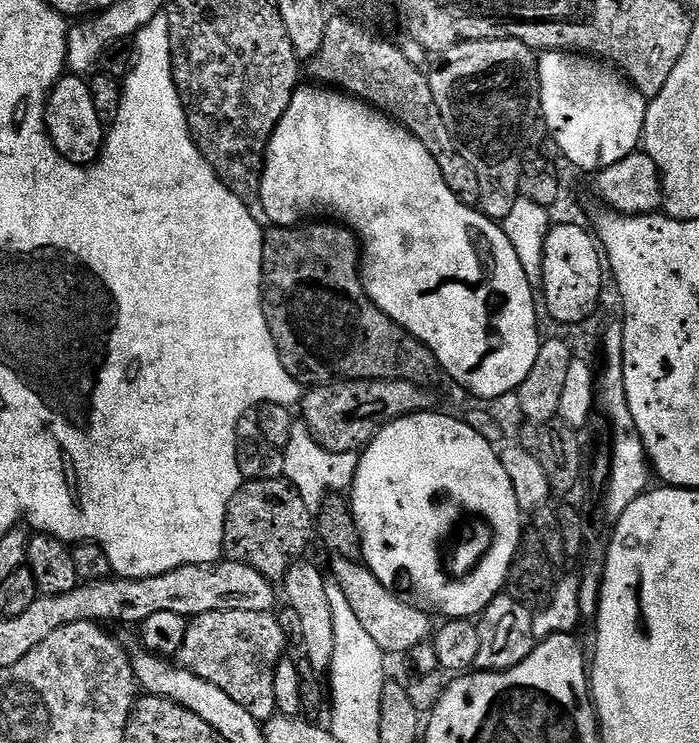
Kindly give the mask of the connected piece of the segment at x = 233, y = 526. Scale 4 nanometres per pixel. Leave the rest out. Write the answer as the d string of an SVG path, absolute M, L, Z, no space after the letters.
M284 478L241 483L240 489L228 504L228 513L224 519L223 555L234 562L257 568L267 580L283 581L293 561L299 561L305 555L303 552L307 550L311 540L314 540L314 512L303 502L294 485Z

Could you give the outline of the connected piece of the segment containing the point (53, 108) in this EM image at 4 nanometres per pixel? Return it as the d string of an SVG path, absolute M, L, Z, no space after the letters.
M65 74L56 81L48 104L44 108L44 124L52 145L72 164L89 165L100 159L106 143L106 125L94 111L94 98L90 98L90 83L83 75Z

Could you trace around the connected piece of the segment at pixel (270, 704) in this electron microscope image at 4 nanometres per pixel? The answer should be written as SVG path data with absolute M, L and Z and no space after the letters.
M230 610L229 612L211 612L210 614L202 614L201 616L191 617L188 629L186 630L186 642L182 642L182 650L178 653L179 667L186 671L190 671L197 675L198 678L205 679L206 682L213 683L219 689L224 690L226 694L234 698L243 709L248 710L250 714L258 721L268 720L270 717L277 715L276 703L274 702L274 670L278 666L278 662L285 659L286 652L284 647L288 644L288 636L284 633L284 628L275 620L272 612L247 612L246 610Z

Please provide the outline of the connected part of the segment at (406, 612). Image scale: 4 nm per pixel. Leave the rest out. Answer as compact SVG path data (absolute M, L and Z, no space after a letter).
M336 558L331 561L331 579L346 594L346 600L354 609L354 614L358 617L358 622L366 629L366 634L374 638L374 642L379 646L381 652L391 654L391 652L411 653L414 646L425 643L433 635L433 617L424 612L421 608L415 608L413 604L408 604L403 598L396 595L360 560L345 560Z

